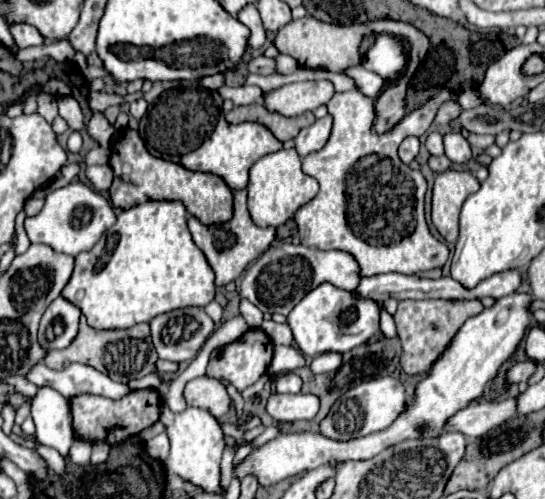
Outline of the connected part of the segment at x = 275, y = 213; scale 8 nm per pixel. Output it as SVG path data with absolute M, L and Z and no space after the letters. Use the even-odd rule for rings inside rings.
M294 148L268 154L250 168L248 210L250 210L252 222L260 228L282 226L298 212L298 208L308 204L316 194L318 194L318 180L302 172L302 158Z

